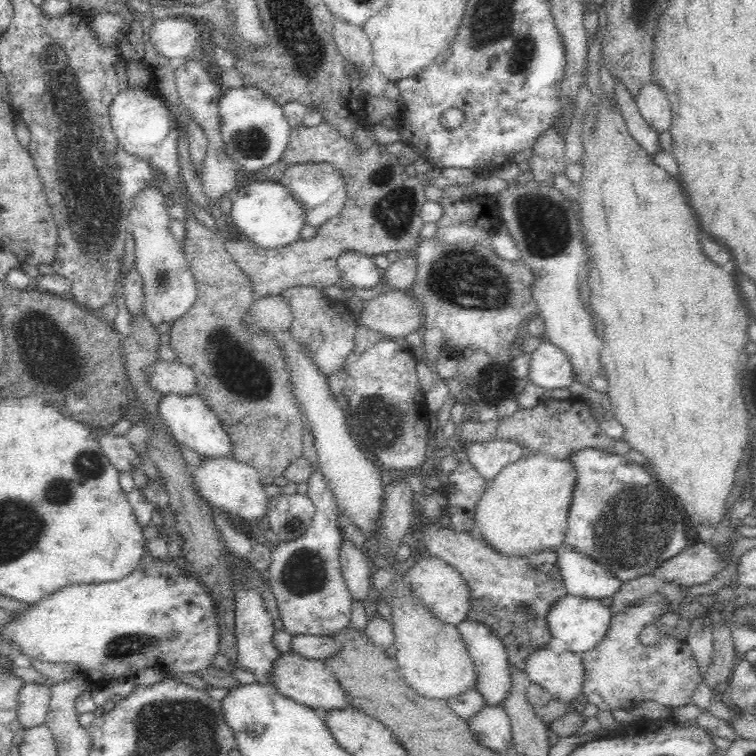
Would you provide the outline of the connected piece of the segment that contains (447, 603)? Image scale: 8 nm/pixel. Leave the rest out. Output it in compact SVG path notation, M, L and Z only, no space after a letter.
M425 553L408 570L406 581L412 583L412 587L422 597L424 605L445 623L458 625L468 618L468 610L470 610L470 585L466 583L464 575L452 563L448 563L446 559L442 559L438 555Z

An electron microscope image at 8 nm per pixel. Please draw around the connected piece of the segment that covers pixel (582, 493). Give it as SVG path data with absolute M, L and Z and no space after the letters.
M598 449L580 450L568 459L576 463L578 482L572 496L563 542L571 546L574 552L605 566L616 578L625 582L653 573L664 561L674 558L688 546L688 514L682 509L678 498L672 496L671 490L650 468L629 460L625 455Z

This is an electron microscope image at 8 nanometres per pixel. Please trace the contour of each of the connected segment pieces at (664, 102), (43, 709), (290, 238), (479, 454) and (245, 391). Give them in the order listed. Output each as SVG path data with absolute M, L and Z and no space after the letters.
M654 82L645 84L636 94L636 102L641 117L650 127L660 132L669 130L672 120L671 102L661 86Z
M27 683L18 697L18 723L23 729L40 726L46 720L50 702L50 686Z
M252 182L238 190L233 198L231 216L240 231L240 237L263 248L274 249L289 246L300 239L302 228L307 225L306 210L286 186L274 182Z
M485 440L464 444L468 460L482 478L492 480L506 465L522 458L522 446L516 440Z
M190 213L188 214L188 223L184 223L183 227L186 229L185 240L183 243L183 251L185 252L186 260L188 261L190 270L196 279L196 286L198 289L198 301L195 303L193 308L188 310L188 313L178 320L172 322L171 330L169 333L169 346L175 353L175 360L178 364L185 364L194 371L196 377L196 394L205 402L205 405L220 419L222 427L230 433L232 441L235 442L235 452L232 458L238 462L246 464L252 464L254 468L260 470L261 482L264 485L274 482L276 477L284 475L284 469L293 461L296 460L300 455L303 455L304 446L304 416L299 412L297 402L295 402L294 395L291 393L291 387L288 385L287 372L285 371L285 364L283 364L283 358L281 352L279 352L279 341L274 337L273 334L264 334L263 332L250 332L242 322L242 317L246 314L246 310L250 308L253 300L256 296L253 295L253 290L247 282L247 278L243 276L241 270L235 266L234 261L231 260L231 256L225 249L225 240L217 228L209 230L204 227L201 223L198 223Z

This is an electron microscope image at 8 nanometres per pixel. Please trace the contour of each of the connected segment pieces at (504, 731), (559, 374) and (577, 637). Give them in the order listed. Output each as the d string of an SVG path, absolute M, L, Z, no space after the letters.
M486 705L465 720L478 741L502 755L512 747L511 723L502 707Z
M542 341L530 356L528 379L544 390L568 389L576 381L568 355L549 341Z
M566 594L558 604L554 604L554 608L548 614L552 640L546 644L546 648L556 654L572 652L582 660L584 653L593 650L605 638L604 634L610 628L612 615L610 607L604 606L601 600L578 598Z

